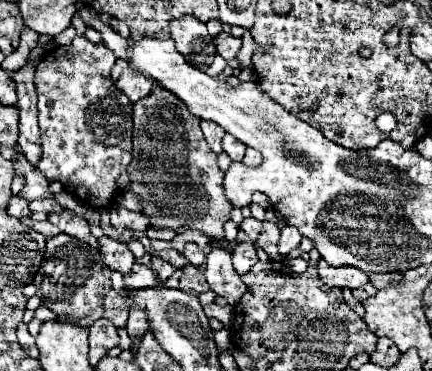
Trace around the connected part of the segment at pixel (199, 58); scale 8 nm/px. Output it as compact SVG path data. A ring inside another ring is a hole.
M182 16L180 20L170 22L170 30L178 52L186 58L188 64L200 70L206 70L212 64L216 52L206 24L194 16Z

